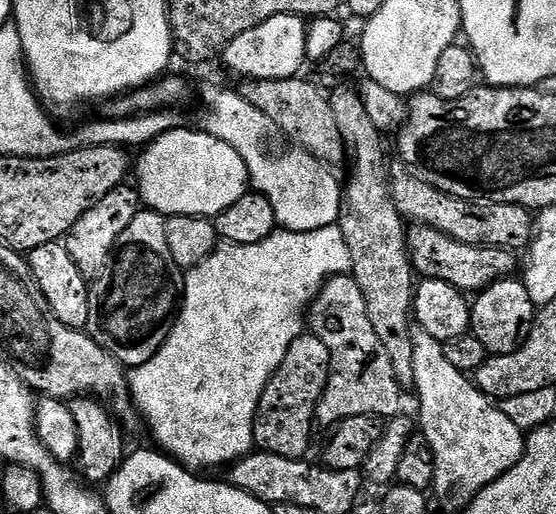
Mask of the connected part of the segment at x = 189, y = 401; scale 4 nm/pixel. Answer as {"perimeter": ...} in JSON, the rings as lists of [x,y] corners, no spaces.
{"perimeter":[[[340,226],[324,227],[314,231],[286,231],[278,229],[271,237],[259,241],[255,245],[235,245],[225,243],[218,246],[198,267],[188,268],[183,279],[183,298],[179,303],[179,310],[173,320],[173,327],[169,331],[167,341],[143,365],[132,368],[128,372],[129,393],[133,396],[133,404],[137,407],[137,413],[141,416],[144,426],[149,426],[149,431],[153,434],[153,439],[158,448],[166,456],[172,457],[186,469],[201,469],[197,467],[221,467],[232,465],[244,455],[250,454],[254,450],[253,422],[259,401],[263,397],[263,389],[267,381],[283,365],[283,357],[287,357],[287,349],[307,327],[307,308],[320,293],[322,285],[328,279],[334,279],[337,275],[348,275],[351,272],[351,253],[347,250],[347,241],[343,241],[343,233]]]}

